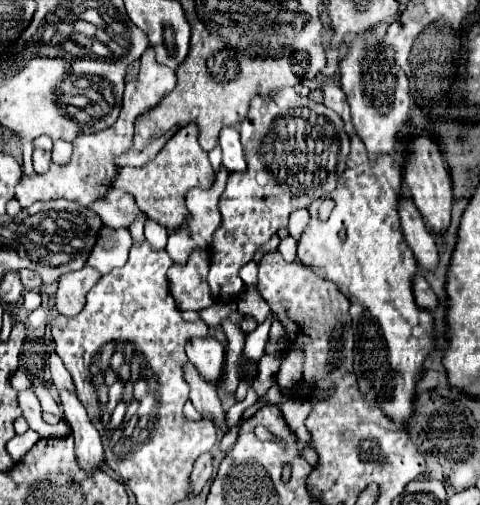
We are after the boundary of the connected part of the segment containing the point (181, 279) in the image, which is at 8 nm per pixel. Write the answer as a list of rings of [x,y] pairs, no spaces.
[[[194,249],[184,265],[172,265],[168,271],[170,291],[182,311],[200,311],[214,303],[210,287],[206,283],[208,275],[208,255],[204,249]]]

